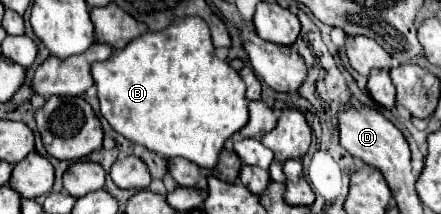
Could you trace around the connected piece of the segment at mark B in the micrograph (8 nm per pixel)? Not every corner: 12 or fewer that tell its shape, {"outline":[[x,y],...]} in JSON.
{"outline":[[199,16],[91,72],[113,130],[215,168],[245,82]]}

